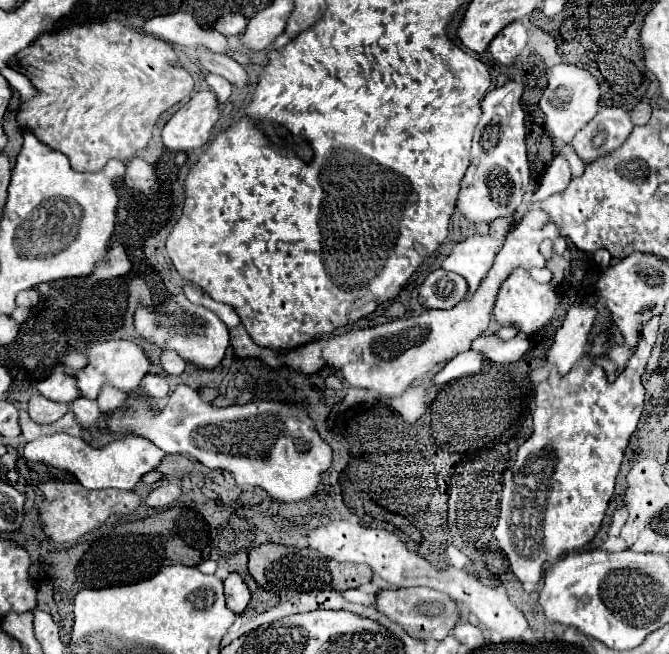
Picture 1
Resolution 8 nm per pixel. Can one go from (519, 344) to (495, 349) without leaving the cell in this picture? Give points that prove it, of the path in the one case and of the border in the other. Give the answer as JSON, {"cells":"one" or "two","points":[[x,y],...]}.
{"cells":"one","points":[[507,350]]}

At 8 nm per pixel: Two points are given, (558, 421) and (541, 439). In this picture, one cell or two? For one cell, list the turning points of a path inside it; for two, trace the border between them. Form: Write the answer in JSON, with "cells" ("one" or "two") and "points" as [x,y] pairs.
{"cells":"one","points":[[542,438]]}

